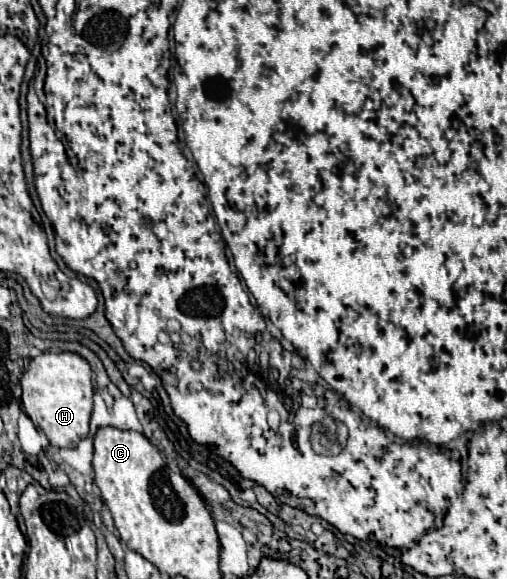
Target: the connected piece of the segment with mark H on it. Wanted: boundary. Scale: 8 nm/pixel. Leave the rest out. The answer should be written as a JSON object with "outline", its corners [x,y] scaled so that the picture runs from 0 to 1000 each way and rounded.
{"outline":[[[83,610],[63,620],[43,644],[43,703],[75,741],[91,748],[110,772],[150,772],[178,744],[181,717],[181,637],[174,623],[150,610]]]}

